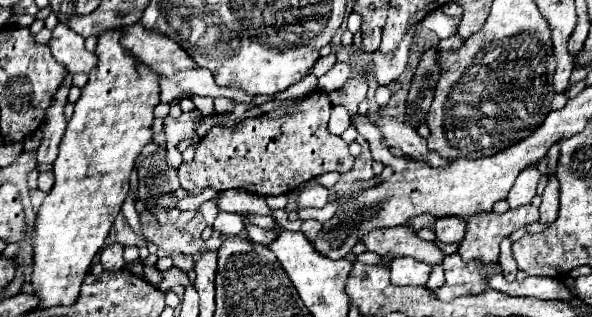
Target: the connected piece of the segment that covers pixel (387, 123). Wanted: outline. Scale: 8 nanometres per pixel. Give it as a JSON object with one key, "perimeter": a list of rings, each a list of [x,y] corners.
{"perimeter":[[[376,116],[374,126],[378,126],[382,130],[388,146],[400,148],[402,154],[410,160],[424,160],[432,168],[446,168],[452,162],[450,158],[442,158],[440,154],[430,152],[426,148],[426,140],[422,136],[418,136],[416,128],[410,124],[404,124],[400,120],[394,120],[388,116]]]}

